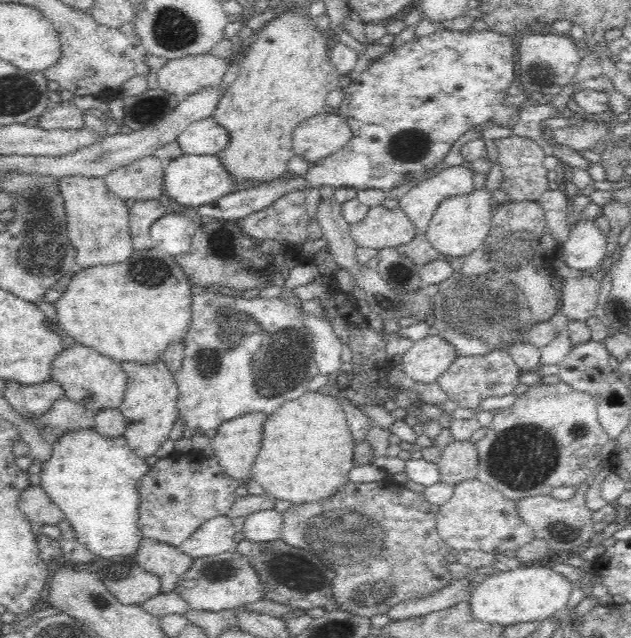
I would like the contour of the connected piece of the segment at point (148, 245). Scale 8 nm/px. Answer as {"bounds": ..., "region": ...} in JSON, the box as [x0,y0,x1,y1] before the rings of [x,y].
{"bounds":[129,200,169,251],"region":[[[138,200],[130,208],[129,228],[134,250],[146,251],[154,248],[150,237],[153,223],[169,211],[161,200]]]}

